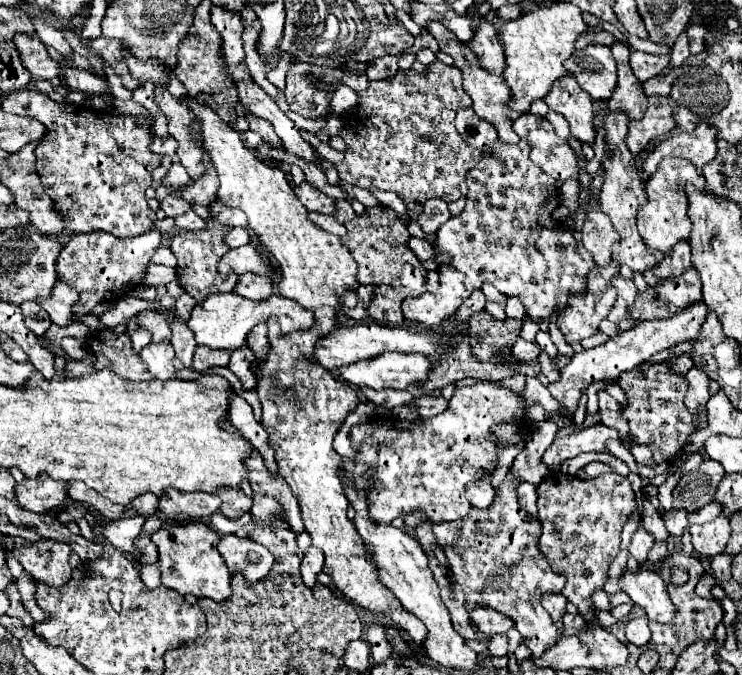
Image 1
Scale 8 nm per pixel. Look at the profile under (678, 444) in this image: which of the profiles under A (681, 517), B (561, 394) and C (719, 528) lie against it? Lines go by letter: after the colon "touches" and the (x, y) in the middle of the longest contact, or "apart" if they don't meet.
A: apart
B: touches (631, 369)
C: apart

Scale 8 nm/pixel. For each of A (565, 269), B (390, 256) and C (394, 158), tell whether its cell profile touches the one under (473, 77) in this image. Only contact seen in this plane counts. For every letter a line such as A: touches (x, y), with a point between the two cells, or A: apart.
A: touches (509, 143)
B: apart
C: touches (462, 84)

